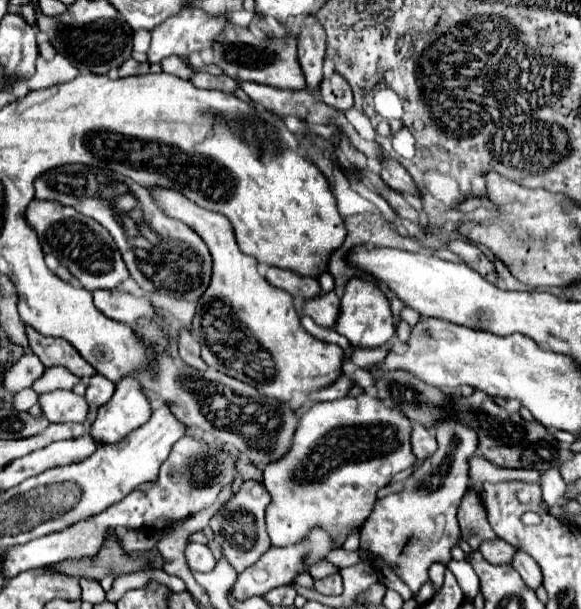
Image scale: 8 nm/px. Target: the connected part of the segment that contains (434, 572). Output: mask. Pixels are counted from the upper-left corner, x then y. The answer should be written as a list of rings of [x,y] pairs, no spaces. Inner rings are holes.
[[[433,564],[433,566],[429,568],[429,580],[435,584],[437,590],[439,590],[441,584],[443,584],[443,574],[445,574],[445,570],[447,570],[445,564]]]

